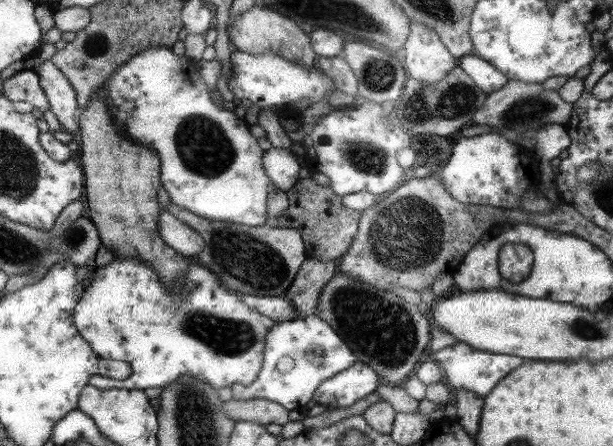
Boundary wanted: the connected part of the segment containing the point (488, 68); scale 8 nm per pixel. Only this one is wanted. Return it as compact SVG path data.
M477 55L463 56L458 59L457 65L461 66L483 93L493 93L510 81L505 73Z

